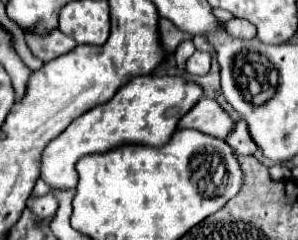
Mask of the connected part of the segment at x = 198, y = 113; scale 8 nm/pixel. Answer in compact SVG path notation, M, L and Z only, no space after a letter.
M200 98L198 104L194 104L192 110L180 118L178 128L194 128L216 138L226 138L230 128L234 128L234 122L216 100Z

